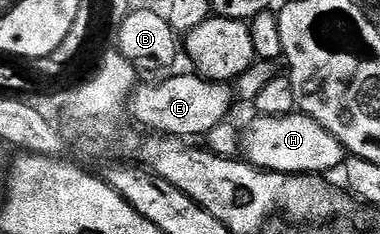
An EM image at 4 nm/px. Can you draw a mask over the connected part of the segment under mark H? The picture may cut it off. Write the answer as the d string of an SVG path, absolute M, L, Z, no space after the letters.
M257 116L254 121L243 136L243 156L264 172L329 174L332 168L340 169L347 159L345 147L309 116Z

